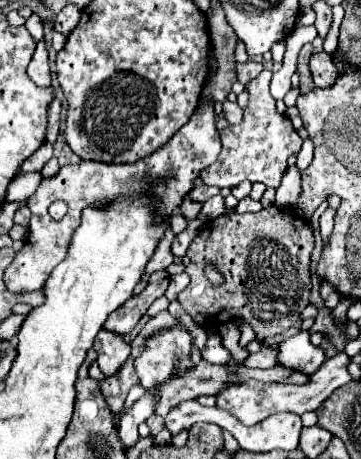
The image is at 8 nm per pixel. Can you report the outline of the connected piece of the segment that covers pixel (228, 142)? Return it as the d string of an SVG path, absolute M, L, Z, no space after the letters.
M265 69L245 85L245 91L249 93L249 103L243 109L243 121L239 125L227 125L219 131L221 153L217 161L205 167L201 173L201 179L207 185L233 189L243 179L249 179L251 183L259 181L267 187L279 187L281 177L287 169L287 159L289 155L299 153L303 139L293 129L289 117L277 113L276 100L269 93L269 81L271 71Z

